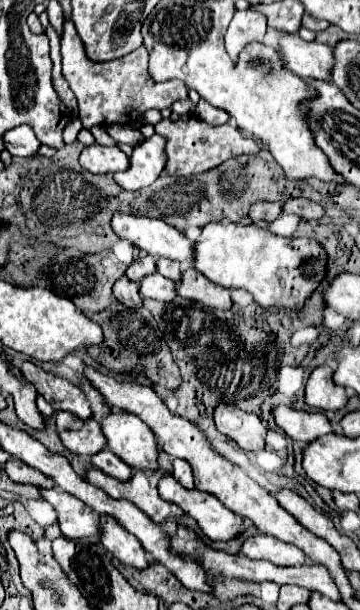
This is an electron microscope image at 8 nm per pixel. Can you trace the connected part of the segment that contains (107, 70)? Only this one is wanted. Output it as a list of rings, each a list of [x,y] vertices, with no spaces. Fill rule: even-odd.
[[[64,23],[62,33],[62,75],[70,83],[70,89],[74,91],[80,107],[80,121],[86,129],[92,129],[96,125],[128,125],[136,121],[144,111],[148,109],[170,109],[172,103],[188,99],[188,89],[180,81],[164,81],[154,83],[148,75],[148,51],[144,47],[138,47],[136,51],[128,53],[126,57],[114,59],[114,61],[92,61],[84,53],[84,43],[80,41],[74,23]]]

